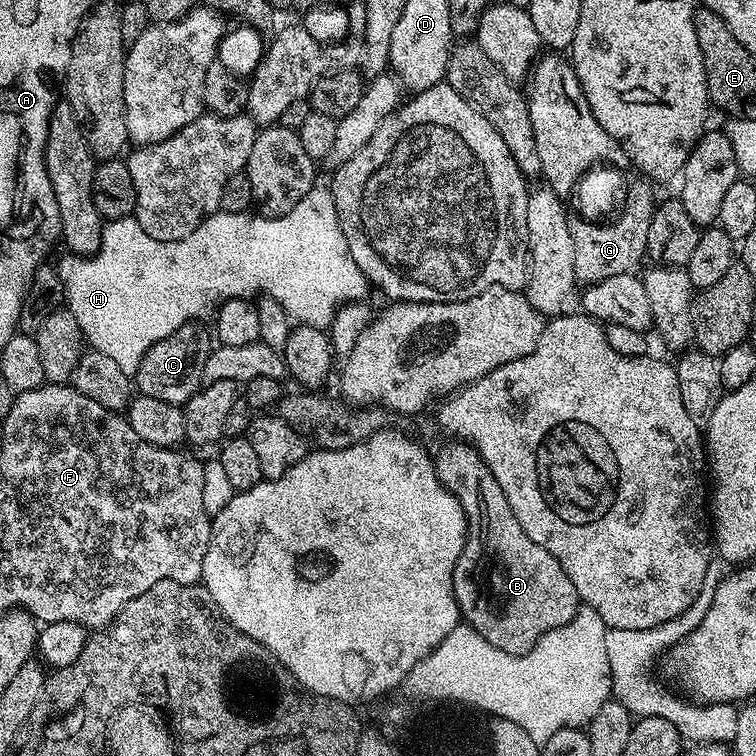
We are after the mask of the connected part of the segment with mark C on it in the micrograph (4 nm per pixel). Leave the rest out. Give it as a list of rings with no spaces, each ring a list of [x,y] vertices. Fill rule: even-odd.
[[[203,323],[183,324],[173,336],[162,338],[142,358],[134,373],[135,391],[150,398],[162,399],[163,402],[184,406],[193,395],[202,388],[202,366],[214,347],[213,337],[203,328]]]

